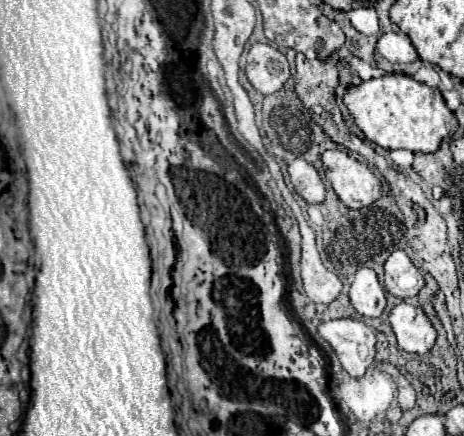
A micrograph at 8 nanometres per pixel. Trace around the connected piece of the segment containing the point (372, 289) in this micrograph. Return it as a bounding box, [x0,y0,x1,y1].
[350,269,386,317]

